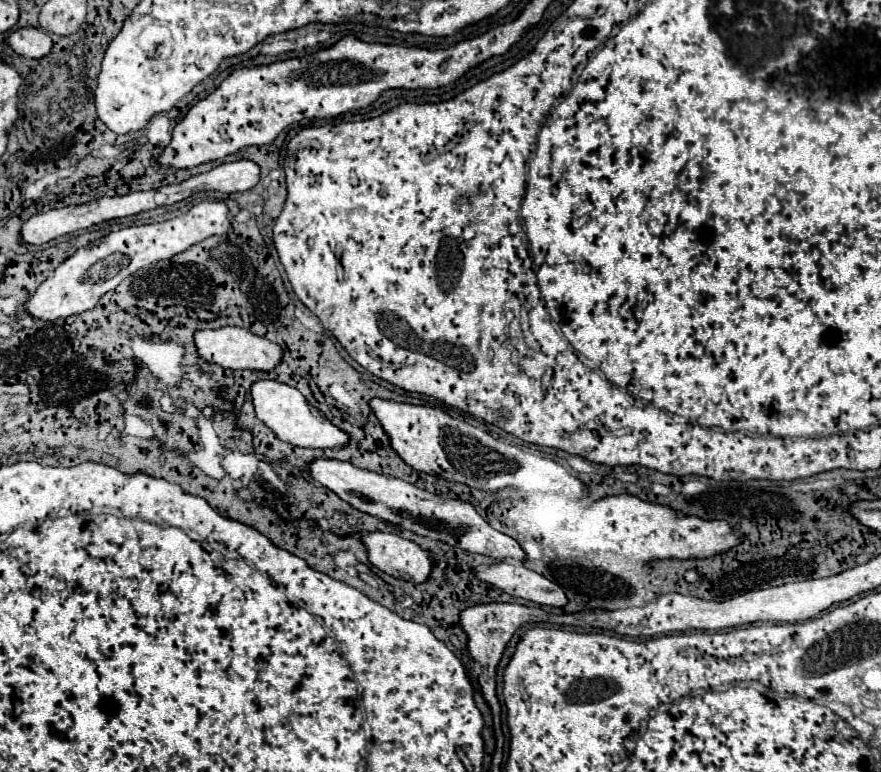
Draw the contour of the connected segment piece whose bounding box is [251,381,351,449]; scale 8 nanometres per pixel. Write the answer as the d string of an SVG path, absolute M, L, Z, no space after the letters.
M257 381L251 387L251 397L253 397L257 417L269 429L273 429L273 433L279 439L283 439L295 447L335 449L335 447L347 447L351 441L351 437L343 429L335 427L321 411L311 407L307 403L307 399L291 385L285 385L281 381Z

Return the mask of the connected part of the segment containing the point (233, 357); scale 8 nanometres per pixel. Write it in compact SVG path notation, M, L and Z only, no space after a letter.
M223 327L223 329L203 329L195 333L195 343L199 355L209 361L217 363L227 369L253 369L253 371L273 371L283 361L283 347L259 337L243 327Z

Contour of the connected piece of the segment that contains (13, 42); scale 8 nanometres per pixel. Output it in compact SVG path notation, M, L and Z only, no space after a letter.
M23 27L23 29L15 29L9 35L9 47L21 57L41 59L41 57L45 57L51 51L53 41L43 29Z

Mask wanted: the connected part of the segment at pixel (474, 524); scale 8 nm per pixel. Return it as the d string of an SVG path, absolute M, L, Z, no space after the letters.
M315 459L311 463L311 475L313 481L335 491L343 501L347 501L349 505L353 505L355 509L375 515L379 519L385 519L393 525L399 525L403 529L409 529L417 535L425 535L431 539L439 539L447 545L471 551L471 553L481 553L481 555L489 555L493 559L517 559L517 561L525 561L525 551L521 549L521 545L493 529L477 511L473 505L465 503L465 501L457 501L457 499L449 499L445 495L433 495L427 493L403 479L395 479L395 477L387 477L387 475L379 475L373 471L365 471L359 469L347 461L329 461L329 459Z

